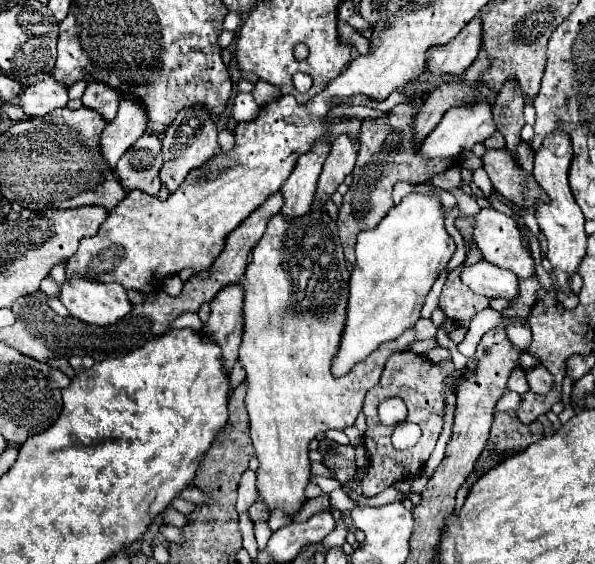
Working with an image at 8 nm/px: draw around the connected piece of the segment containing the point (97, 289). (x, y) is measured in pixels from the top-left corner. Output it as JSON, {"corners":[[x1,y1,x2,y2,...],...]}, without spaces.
{"corners":[[78,275,60,287,60,301,72,317,96,327,116,323,132,309,124,287,116,283,94,283]]}

